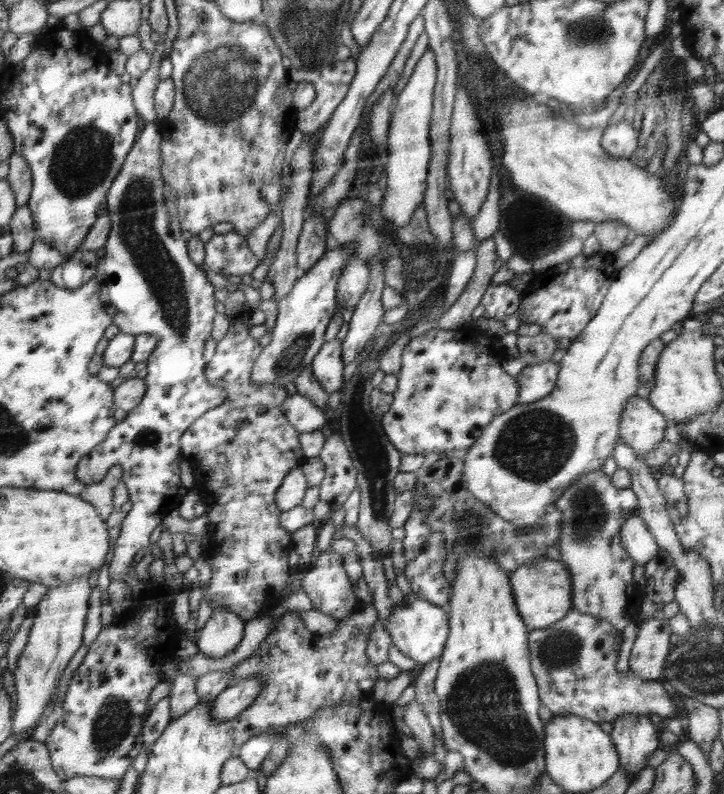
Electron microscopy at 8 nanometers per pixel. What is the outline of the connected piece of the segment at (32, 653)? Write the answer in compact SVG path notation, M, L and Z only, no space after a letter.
M86 577L74 579L72 583L47 589L44 598L37 604L34 624L13 676L18 698L15 702L13 736L21 737L19 743L32 739L34 730L39 726L39 718L49 702L54 700L62 671L82 644L90 587Z

